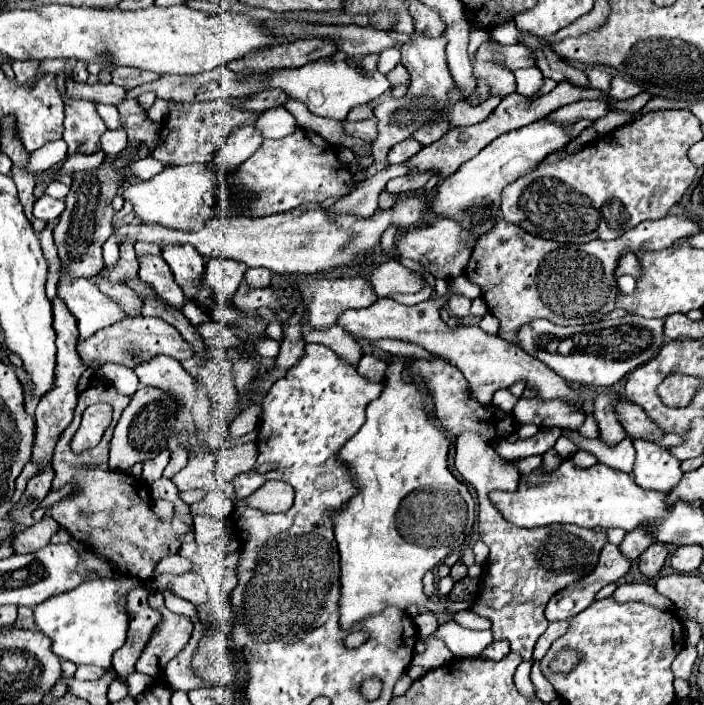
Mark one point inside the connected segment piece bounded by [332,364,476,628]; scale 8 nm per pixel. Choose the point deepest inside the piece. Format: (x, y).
(410, 511)

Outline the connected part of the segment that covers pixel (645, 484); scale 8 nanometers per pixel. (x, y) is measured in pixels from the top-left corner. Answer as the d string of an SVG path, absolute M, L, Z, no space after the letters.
M634 440L634 448L636 464L632 474L640 488L670 492L684 478L680 460L676 460L668 448L660 448L658 444L644 440Z

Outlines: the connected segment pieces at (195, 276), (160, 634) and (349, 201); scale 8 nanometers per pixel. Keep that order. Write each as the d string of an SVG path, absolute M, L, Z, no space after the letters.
M172 244L172 248L162 248L162 258L172 268L176 282L184 290L186 298L196 300L200 304L208 304L208 290L198 284L204 272L204 260L192 246Z
M152 592L148 602L162 614L164 620L138 658L138 672L144 672L152 678L162 678L164 666L188 644L192 634L192 620L170 612L160 592Z
M402 162L402 164L390 164L384 170L376 172L370 180L362 180L348 196L342 196L334 206L330 206L332 214L336 212L350 212L358 216L370 216L378 208L378 197L384 190L386 182L396 176L406 176L412 168Z

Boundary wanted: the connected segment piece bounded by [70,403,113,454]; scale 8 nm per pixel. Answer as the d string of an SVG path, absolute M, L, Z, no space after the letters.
M97 403L88 406L82 414L82 424L80 424L78 432L74 434L74 438L70 442L72 452L80 454L84 450L92 450L100 442L104 430L110 426L112 413L112 406L108 403Z

